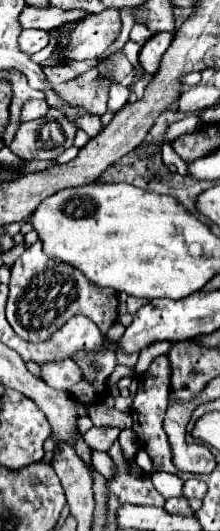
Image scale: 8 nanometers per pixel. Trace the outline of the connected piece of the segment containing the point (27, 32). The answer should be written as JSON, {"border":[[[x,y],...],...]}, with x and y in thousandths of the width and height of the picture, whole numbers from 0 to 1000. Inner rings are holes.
{"border":[[[109,55],[82,81],[91,81],[91,92],[127,104],[155,104],[164,96],[200,92],[227,77],[227,62],[218,58],[182,58],[182,55]]]}

